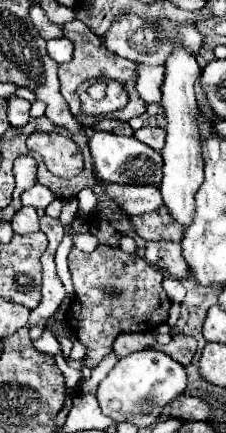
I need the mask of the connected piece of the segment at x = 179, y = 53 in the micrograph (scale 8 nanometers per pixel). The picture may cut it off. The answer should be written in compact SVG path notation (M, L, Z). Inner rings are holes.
M176 47L172 57L166 61L166 79L162 85L162 107L166 109L166 145L162 149L164 157L164 179L160 183L162 199L166 209L180 225L190 225L194 215L194 195L198 185L202 183L202 149L200 149L200 135L198 135L198 121L196 117L196 95L194 83L198 79L200 65L196 57L186 53L182 47Z

